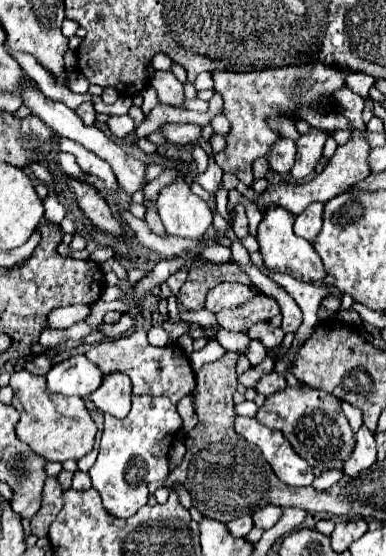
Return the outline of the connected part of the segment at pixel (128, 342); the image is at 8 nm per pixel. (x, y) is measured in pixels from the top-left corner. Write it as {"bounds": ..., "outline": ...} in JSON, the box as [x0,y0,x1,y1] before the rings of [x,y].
{"bounds":[86,330,196,404],"outline":[[[138,330],[128,336],[120,336],[116,340],[104,340],[98,346],[92,346],[86,352],[86,358],[96,364],[104,374],[110,374],[114,370],[126,372],[132,380],[132,394],[150,394],[150,396],[168,396],[174,404],[186,394],[190,394],[196,386],[194,372],[188,356],[178,350],[176,344],[156,348],[150,346],[146,340],[146,332]]]}

